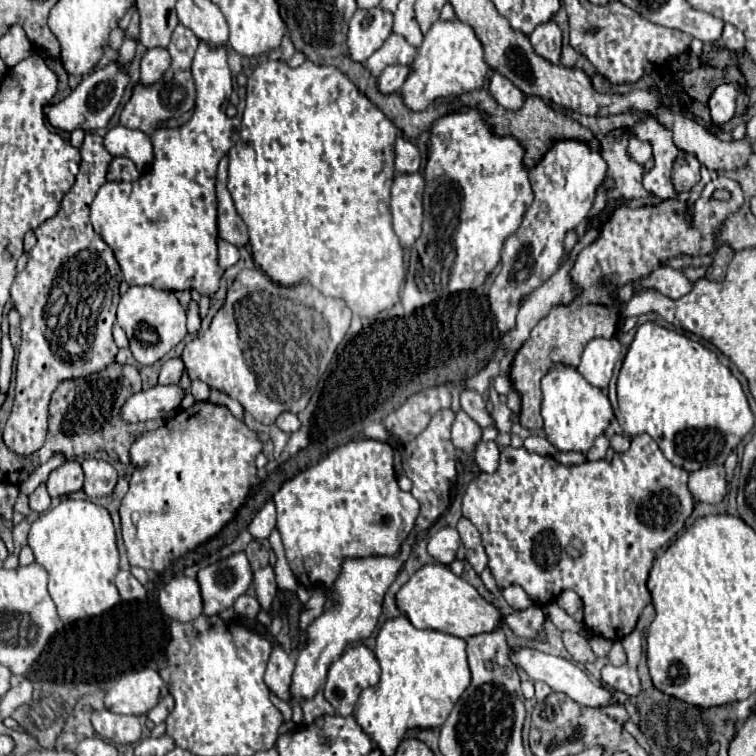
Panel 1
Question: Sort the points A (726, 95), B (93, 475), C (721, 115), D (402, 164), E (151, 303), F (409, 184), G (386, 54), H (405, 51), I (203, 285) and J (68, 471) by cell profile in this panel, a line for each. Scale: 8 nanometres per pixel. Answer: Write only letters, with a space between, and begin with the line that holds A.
A C
B
D
E
F
G H
I
J

